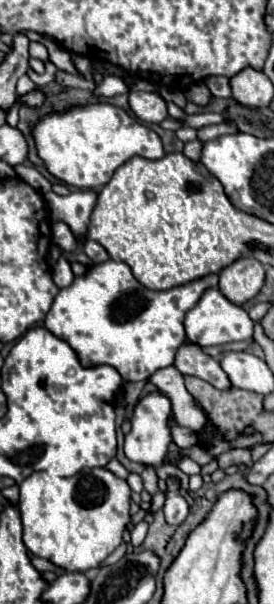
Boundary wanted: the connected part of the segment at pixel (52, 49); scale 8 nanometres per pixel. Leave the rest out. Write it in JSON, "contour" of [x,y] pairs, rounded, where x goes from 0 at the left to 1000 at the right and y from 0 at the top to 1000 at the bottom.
{"contour":[[[117,51],[91,53],[91,58],[102,60],[109,68],[142,68],[168,76],[179,88],[179,99],[197,104],[212,114],[299,127],[263,104],[259,88],[234,78]]]}

